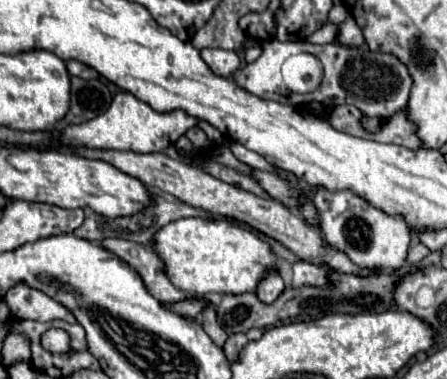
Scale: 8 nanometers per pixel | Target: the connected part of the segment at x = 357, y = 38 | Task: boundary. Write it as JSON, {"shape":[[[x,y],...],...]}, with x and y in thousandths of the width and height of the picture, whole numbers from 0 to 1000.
{"shape":[[[779,45],[770,61],[761,61],[756,113],[779,119],[779,124],[805,124],[805,119],[814,119],[814,92],[810,92],[805,71],[792,61],[792,50]]]}

